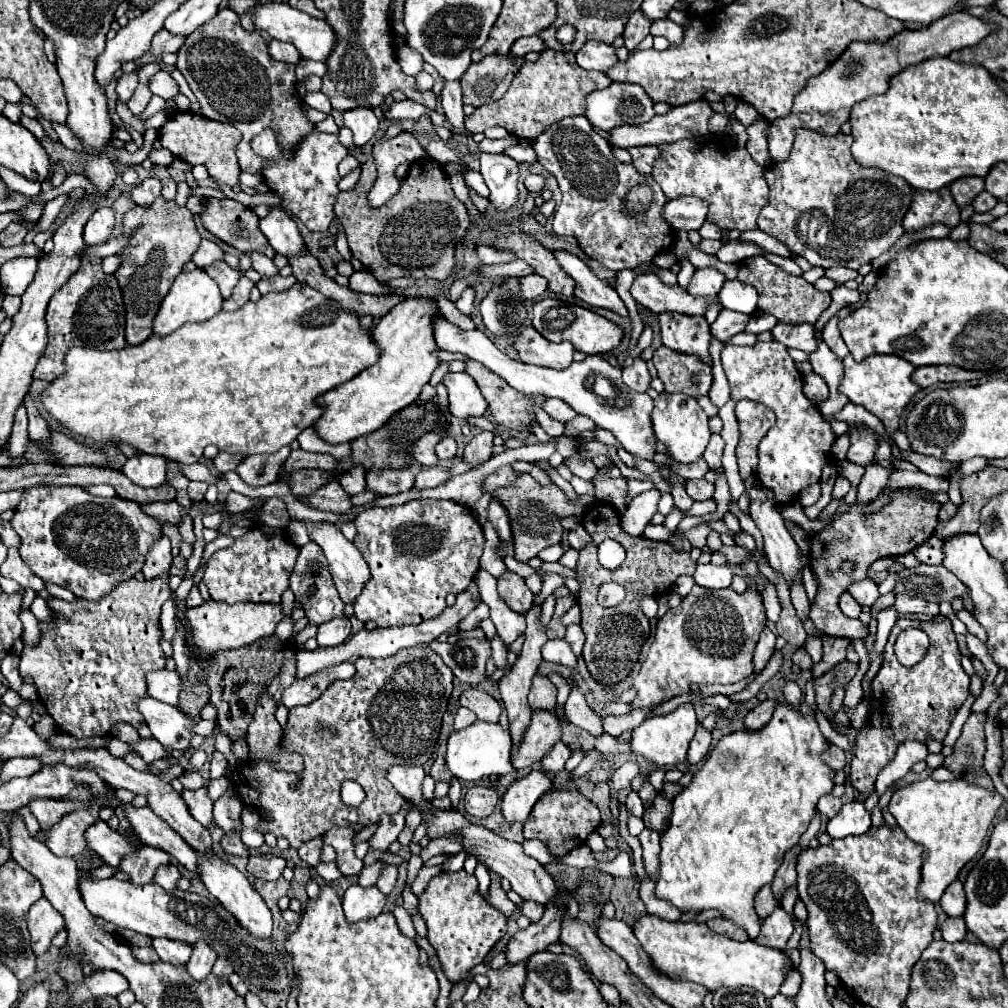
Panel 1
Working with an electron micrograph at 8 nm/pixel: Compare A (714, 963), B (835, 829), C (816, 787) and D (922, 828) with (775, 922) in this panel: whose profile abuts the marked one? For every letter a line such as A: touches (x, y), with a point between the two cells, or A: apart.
A: touches (768, 946)
B: apart
C: touches (759, 932)
D: apart

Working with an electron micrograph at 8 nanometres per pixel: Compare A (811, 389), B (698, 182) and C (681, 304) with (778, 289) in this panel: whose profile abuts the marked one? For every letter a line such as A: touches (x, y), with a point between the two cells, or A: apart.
A: apart
B: apart
C: apart

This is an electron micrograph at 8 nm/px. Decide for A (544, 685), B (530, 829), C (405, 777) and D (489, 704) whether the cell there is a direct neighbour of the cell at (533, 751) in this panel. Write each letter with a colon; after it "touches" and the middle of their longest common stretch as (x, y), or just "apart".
A: touches (543, 709)
B: apart
C: apart
D: apart

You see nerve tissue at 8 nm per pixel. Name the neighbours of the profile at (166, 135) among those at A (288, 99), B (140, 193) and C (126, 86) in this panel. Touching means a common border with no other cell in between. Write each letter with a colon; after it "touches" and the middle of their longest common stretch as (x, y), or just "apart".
A: touches (234, 127)
B: apart
C: apart

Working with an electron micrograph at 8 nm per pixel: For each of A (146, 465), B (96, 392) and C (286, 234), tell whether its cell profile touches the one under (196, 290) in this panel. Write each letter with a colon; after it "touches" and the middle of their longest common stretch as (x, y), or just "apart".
A: apart
B: touches (186, 323)
C: apart

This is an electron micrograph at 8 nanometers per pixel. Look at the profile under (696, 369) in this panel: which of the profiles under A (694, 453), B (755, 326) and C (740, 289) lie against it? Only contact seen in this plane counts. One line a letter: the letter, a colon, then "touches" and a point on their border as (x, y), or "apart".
A: touches (682, 393)
B: apart
C: apart

